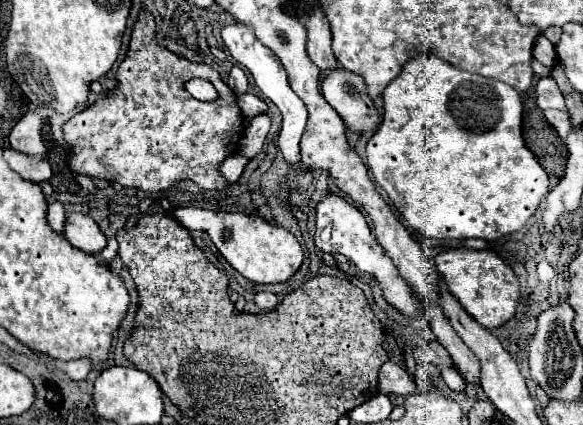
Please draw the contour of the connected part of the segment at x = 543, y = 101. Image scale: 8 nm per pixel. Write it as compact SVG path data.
M539 78L537 82L537 106L541 110L549 110L549 108L557 108L557 110L565 110L565 102L563 102L563 94L557 88L553 78Z

